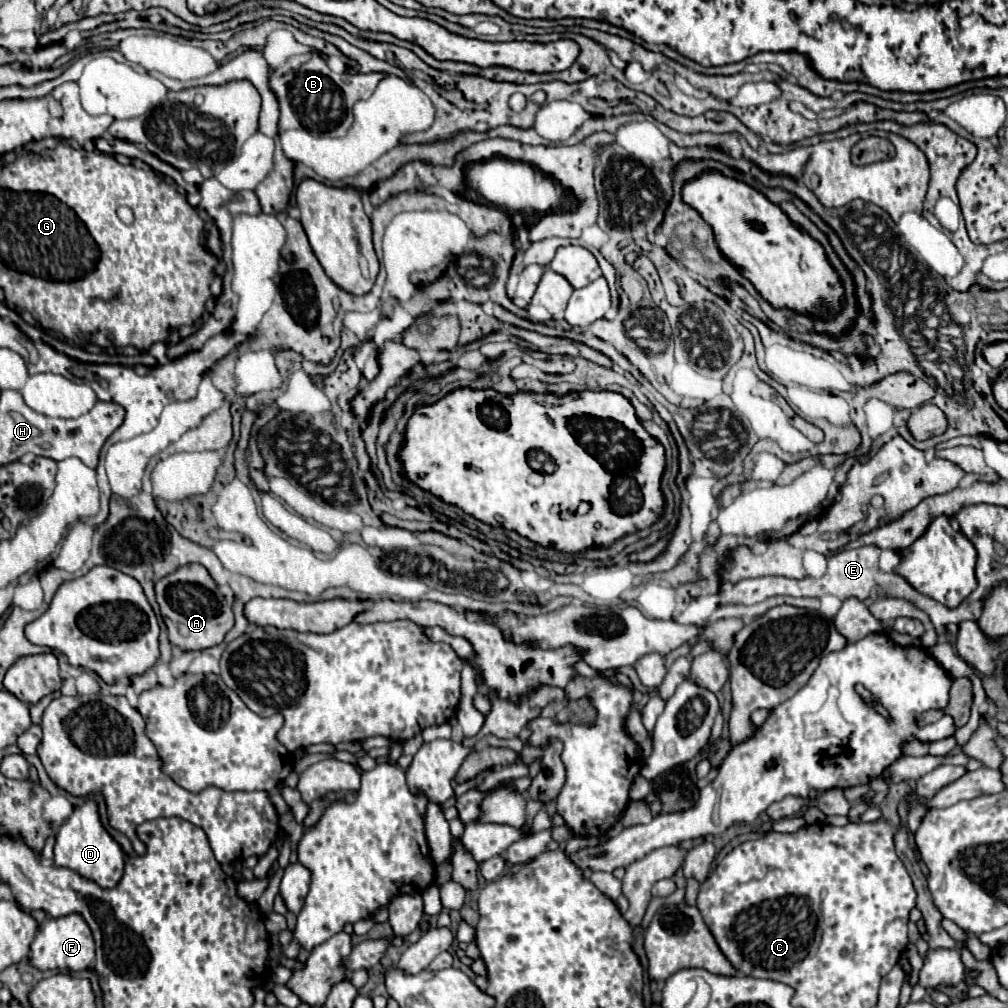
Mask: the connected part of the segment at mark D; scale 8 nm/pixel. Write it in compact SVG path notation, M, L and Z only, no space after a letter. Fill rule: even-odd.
M86 800L82 806L76 806L72 814L64 820L64 824L58 828L54 858L56 866L76 870L80 876L94 880L102 888L114 888L124 872L124 852L120 844L102 826L98 804L94 800Z

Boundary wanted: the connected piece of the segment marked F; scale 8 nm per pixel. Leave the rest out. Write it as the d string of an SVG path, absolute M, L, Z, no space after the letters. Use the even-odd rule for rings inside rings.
M68 914L60 918L48 918L38 930L30 946L30 962L38 970L70 970L80 972L90 968L94 962L94 938L90 926L80 914Z

